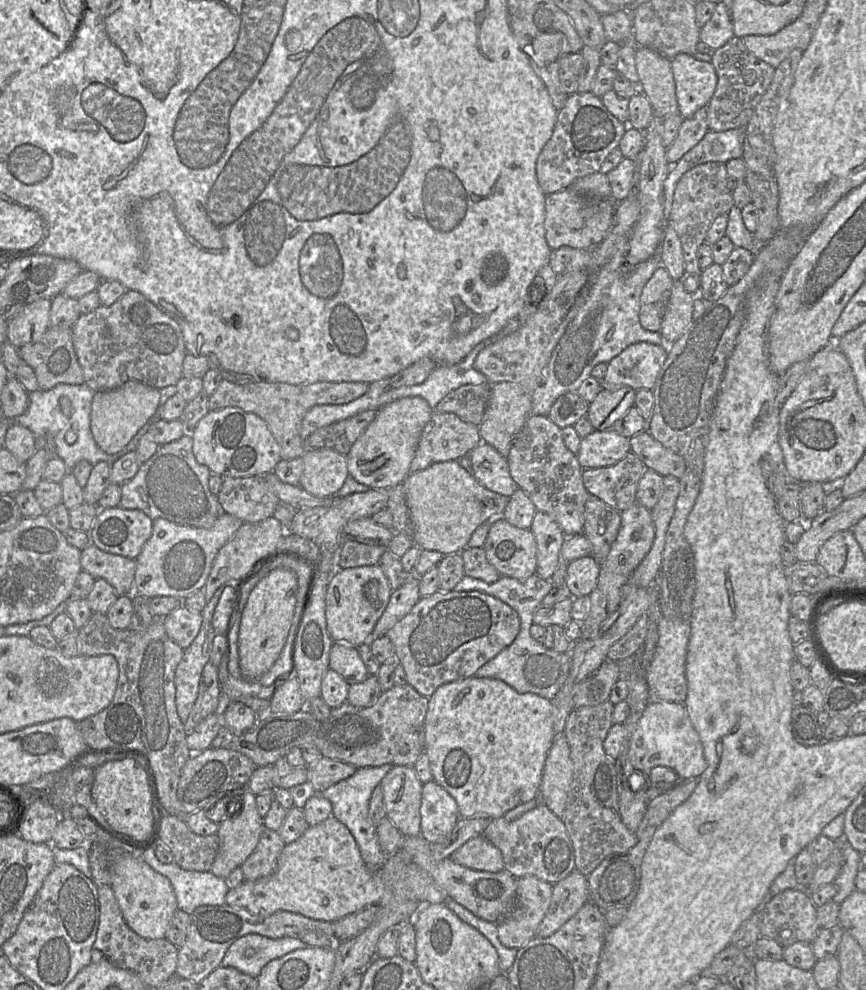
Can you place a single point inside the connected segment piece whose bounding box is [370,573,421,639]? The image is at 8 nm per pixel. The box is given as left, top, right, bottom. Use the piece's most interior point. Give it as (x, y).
(402, 600)

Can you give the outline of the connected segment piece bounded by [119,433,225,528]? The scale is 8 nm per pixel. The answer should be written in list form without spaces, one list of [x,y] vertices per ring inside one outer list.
[[[185,433],[180,439],[160,446],[132,479],[121,484],[119,507],[141,510],[152,520],[164,518],[181,526],[209,528],[225,513],[217,495],[209,489],[211,473],[207,466],[197,462],[192,435]]]

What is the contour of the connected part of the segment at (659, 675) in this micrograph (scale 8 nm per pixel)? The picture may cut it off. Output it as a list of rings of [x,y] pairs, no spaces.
[[[661,614],[661,619],[658,627],[658,643],[655,655],[650,664],[645,669],[645,678],[650,692],[651,701],[668,701],[675,703],[684,703],[687,697],[687,680],[686,680],[686,655],[690,639],[690,622],[689,621],[671,621],[664,618]]]

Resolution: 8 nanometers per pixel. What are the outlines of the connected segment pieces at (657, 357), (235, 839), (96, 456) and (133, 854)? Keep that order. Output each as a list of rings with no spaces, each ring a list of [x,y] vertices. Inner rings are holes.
[[[649,342],[629,345],[609,363],[602,388],[631,387],[653,390],[658,373],[665,362],[668,346]]]
[[[246,789],[241,797],[241,810],[236,816],[222,820],[218,825],[219,848],[211,866],[211,872],[225,879],[236,868],[240,867],[258,845],[264,820],[256,806],[256,795]]]
[[[86,383],[81,385],[58,384],[46,391],[39,389],[34,392],[28,392],[29,405],[27,410],[11,421],[28,428],[36,438],[43,437],[46,433],[52,434],[56,444],[55,456],[64,461],[69,473],[72,473],[72,469],[81,460],[86,460],[93,466],[98,462],[108,462],[112,465],[114,461],[123,455],[136,450],[139,440],[148,432],[150,426],[162,419],[161,413],[166,401],[177,393],[176,385],[167,386],[159,391],[160,402],[157,412],[137,432],[121,452],[113,455],[104,452],[94,440],[91,432],[91,406],[95,392]],[[63,397],[68,397],[72,402],[73,413],[71,416],[66,416],[61,411],[60,399]]]
[[[128,848],[111,864],[111,884],[127,925],[147,939],[165,938],[169,923],[178,909],[170,880],[147,864],[140,853]]]

